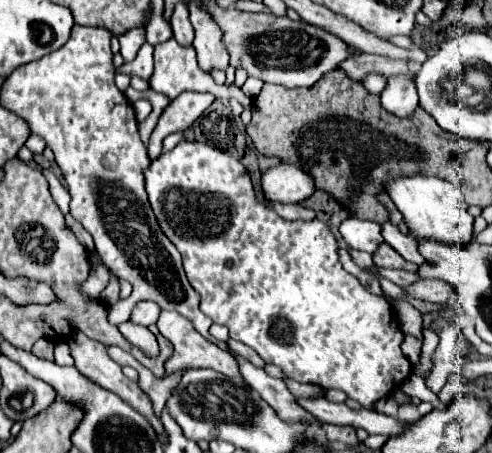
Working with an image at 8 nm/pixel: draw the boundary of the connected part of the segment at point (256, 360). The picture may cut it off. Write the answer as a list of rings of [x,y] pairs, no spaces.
[[[231,338],[227,341],[227,344],[228,348],[230,348],[232,352],[239,356],[246,356],[246,358],[248,358],[248,360],[250,360],[254,366],[260,366],[260,368],[264,368],[264,366],[266,366],[266,362],[264,362],[264,360],[262,360],[262,358],[260,358],[260,356],[258,356],[254,350],[252,350],[252,348],[248,348],[246,344],[242,344],[242,342],[233,340]]]

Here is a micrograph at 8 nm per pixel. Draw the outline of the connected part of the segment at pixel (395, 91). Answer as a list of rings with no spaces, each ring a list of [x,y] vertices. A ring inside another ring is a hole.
[[[398,74],[398,76],[388,76],[386,78],[386,88],[382,90],[382,106],[396,114],[396,116],[410,116],[414,108],[418,106],[418,92],[414,78],[408,74]]]

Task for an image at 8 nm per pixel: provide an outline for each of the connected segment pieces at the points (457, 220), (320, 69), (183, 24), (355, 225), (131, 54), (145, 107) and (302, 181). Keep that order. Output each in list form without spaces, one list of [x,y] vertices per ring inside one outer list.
[[[422,174],[406,178],[396,176],[394,180],[386,182],[386,192],[402,212],[408,228],[414,228],[418,236],[426,236],[428,240],[442,240],[444,244],[466,244],[466,240],[472,240],[474,218],[468,212],[462,192],[452,182]]]
[[[214,8],[214,20],[218,20],[220,28],[224,30],[224,44],[230,52],[230,64],[234,68],[242,66],[250,76],[286,88],[308,88],[354,54],[354,48],[350,48],[344,40],[330,34],[328,30],[302,20],[290,20],[288,16],[278,18],[268,12],[252,14],[234,8],[218,12],[218,8]]]
[[[182,2],[174,4],[174,12],[172,12],[172,18],[170,18],[170,24],[172,24],[174,38],[176,38],[178,44],[192,44],[194,28],[190,28],[186,4],[182,4]]]
[[[346,218],[340,224],[340,234],[346,240],[346,244],[354,250],[364,250],[364,252],[374,252],[378,250],[378,244],[382,244],[382,234],[380,234],[380,224],[372,220],[356,220],[356,218]]]
[[[138,27],[122,34],[120,38],[120,54],[125,63],[131,62],[135,59],[140,46],[146,42],[145,27]]]
[[[140,99],[133,104],[136,119],[138,122],[145,120],[152,111],[151,103],[148,100]]]
[[[278,164],[264,172],[262,190],[270,202],[304,202],[316,192],[316,186],[314,178],[304,170],[290,164]]]

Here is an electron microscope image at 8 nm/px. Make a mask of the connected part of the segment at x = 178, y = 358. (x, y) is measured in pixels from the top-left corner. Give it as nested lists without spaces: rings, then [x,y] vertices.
[[[162,310],[162,312],[160,312],[160,318],[158,318],[158,322],[156,322],[156,326],[158,326],[160,334],[162,334],[164,338],[168,338],[168,340],[172,342],[172,346],[174,346],[172,356],[166,360],[166,366],[164,366],[166,372],[164,372],[162,378],[166,378],[166,376],[170,376],[170,374],[174,374],[174,372],[184,372],[184,370],[188,370],[188,368],[212,368],[212,370],[222,372],[222,374],[226,374],[226,376],[240,376],[238,364],[234,364],[234,358],[232,358],[228,352],[220,350],[214,342],[204,340],[204,336],[198,334],[198,330],[190,324],[190,320],[186,320],[186,318],[180,316],[178,312]]]

